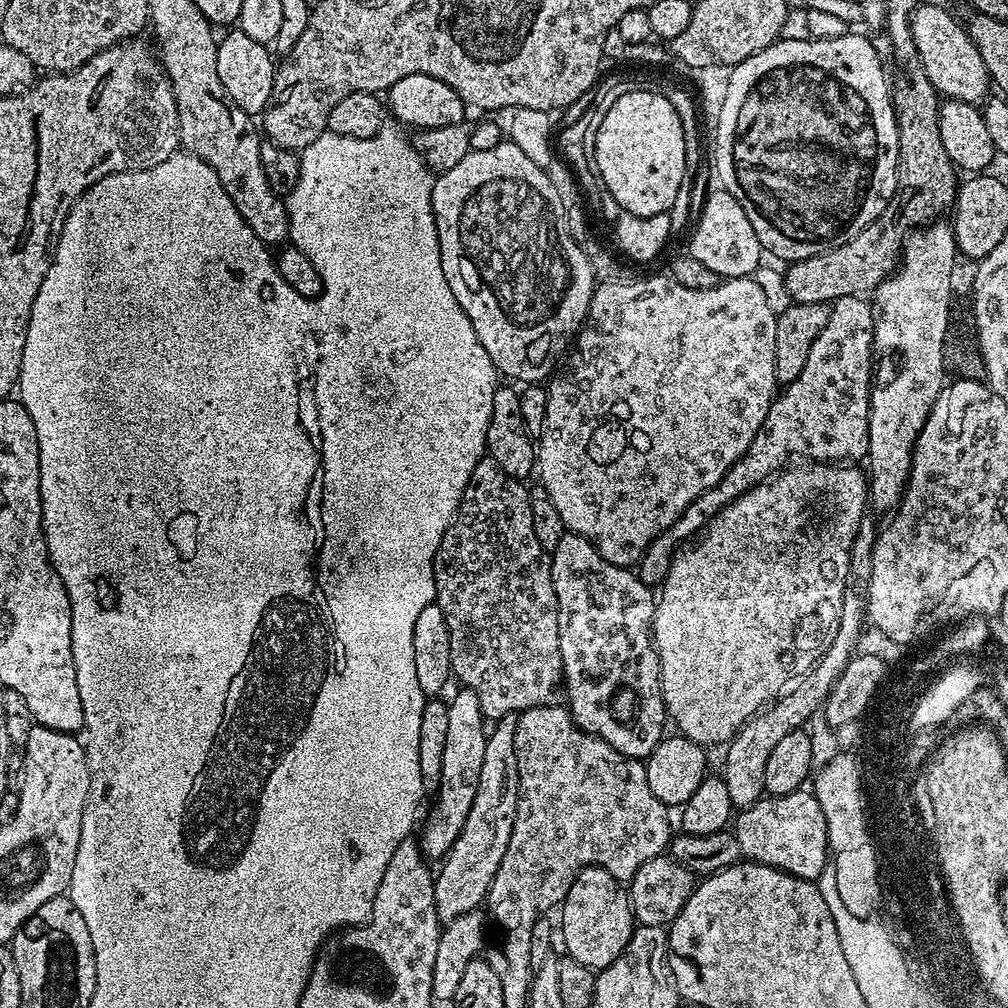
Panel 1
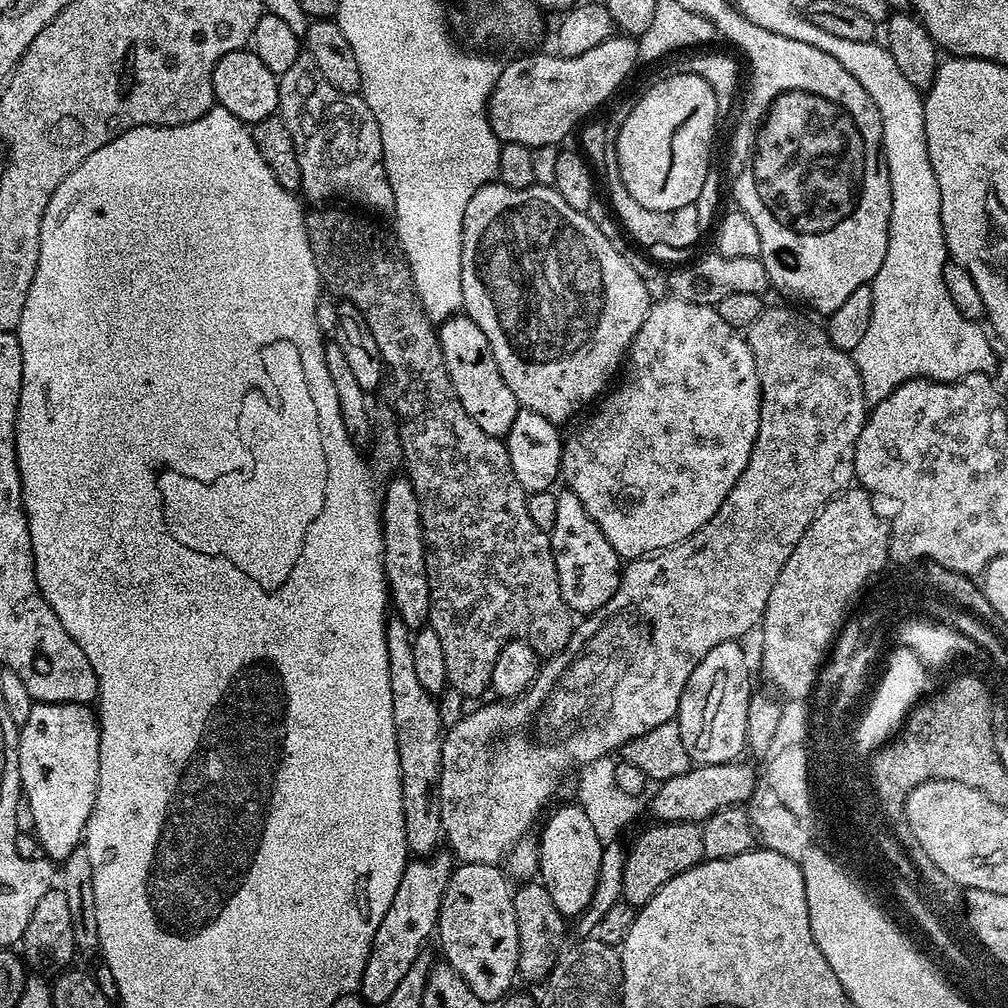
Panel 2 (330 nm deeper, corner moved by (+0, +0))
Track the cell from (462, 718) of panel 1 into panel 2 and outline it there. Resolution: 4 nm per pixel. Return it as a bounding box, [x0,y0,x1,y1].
[359,850,454,1006]

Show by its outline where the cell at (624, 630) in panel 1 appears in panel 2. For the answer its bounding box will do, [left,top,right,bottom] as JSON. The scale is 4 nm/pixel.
[550,490,622,614]

